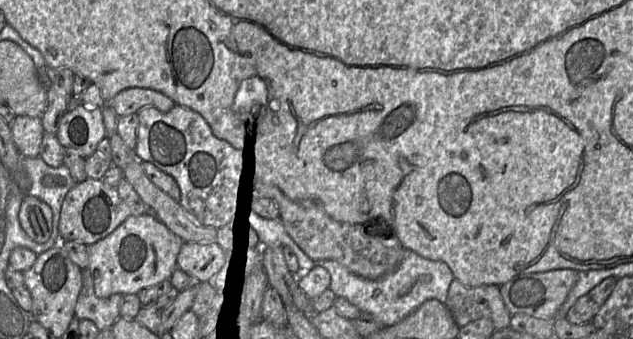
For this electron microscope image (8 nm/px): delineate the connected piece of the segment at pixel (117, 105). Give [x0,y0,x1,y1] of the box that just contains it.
[107,87,176,117]

